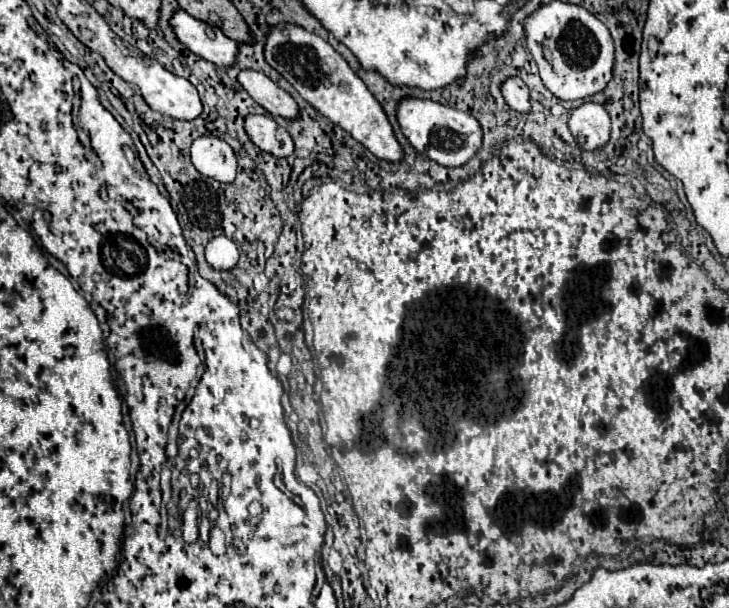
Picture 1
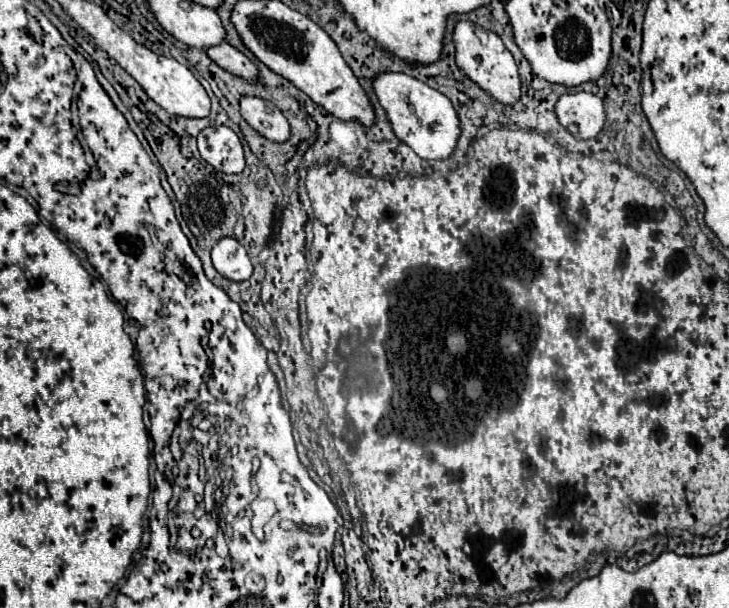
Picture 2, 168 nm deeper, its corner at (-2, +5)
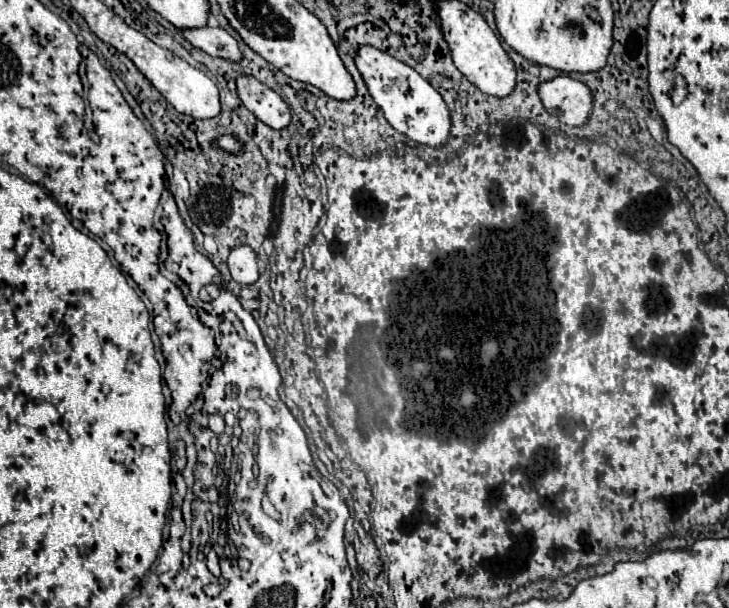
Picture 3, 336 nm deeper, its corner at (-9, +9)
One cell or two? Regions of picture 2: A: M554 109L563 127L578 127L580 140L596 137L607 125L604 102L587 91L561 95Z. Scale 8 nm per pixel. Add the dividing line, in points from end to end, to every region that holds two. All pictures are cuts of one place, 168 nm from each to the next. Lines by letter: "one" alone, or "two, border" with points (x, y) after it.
A: one

